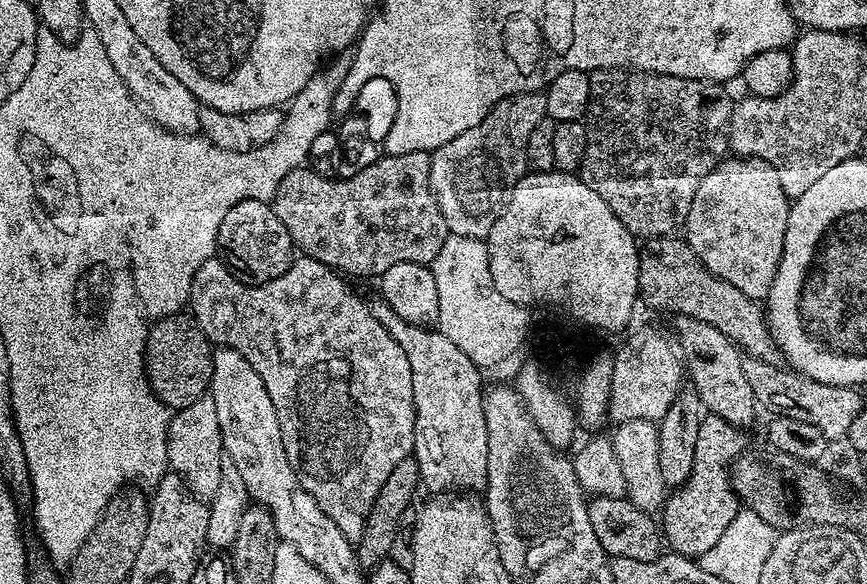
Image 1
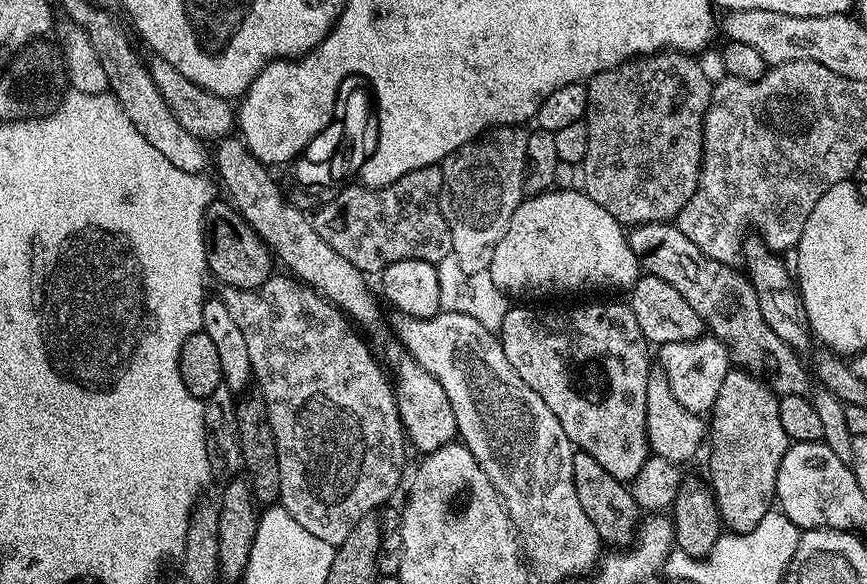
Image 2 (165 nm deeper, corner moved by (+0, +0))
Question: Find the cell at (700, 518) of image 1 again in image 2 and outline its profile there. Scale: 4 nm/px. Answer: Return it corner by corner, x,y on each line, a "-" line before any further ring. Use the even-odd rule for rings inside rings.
733,367
726,374
718,390
718,398
714,398
714,406
710,413
710,444
712,453
708,456
708,476
712,479
710,491
716,500
716,508
720,512
723,527
728,532
749,532
762,522
768,512
773,511
776,495
776,479
778,466
782,466
782,458
790,443
786,430
782,430
782,421
778,415
780,397
773,392
759,375
745,372

